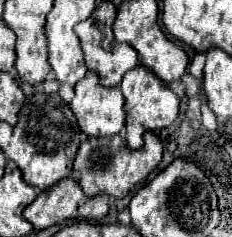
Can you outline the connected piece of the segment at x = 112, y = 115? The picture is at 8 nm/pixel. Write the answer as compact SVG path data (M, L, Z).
M88 72L76 84L76 96L70 106L80 130L88 136L112 136L124 130L126 112L120 88L102 86L94 72Z

